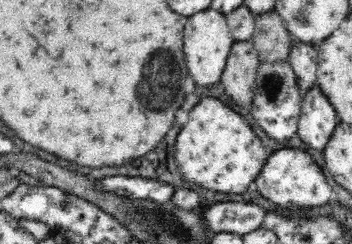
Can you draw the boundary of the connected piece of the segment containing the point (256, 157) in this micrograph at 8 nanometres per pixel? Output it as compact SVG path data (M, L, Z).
M205 96L189 112L189 120L177 136L175 159L179 175L191 185L225 195L241 195L260 178L269 150L253 134L245 119L219 99Z

